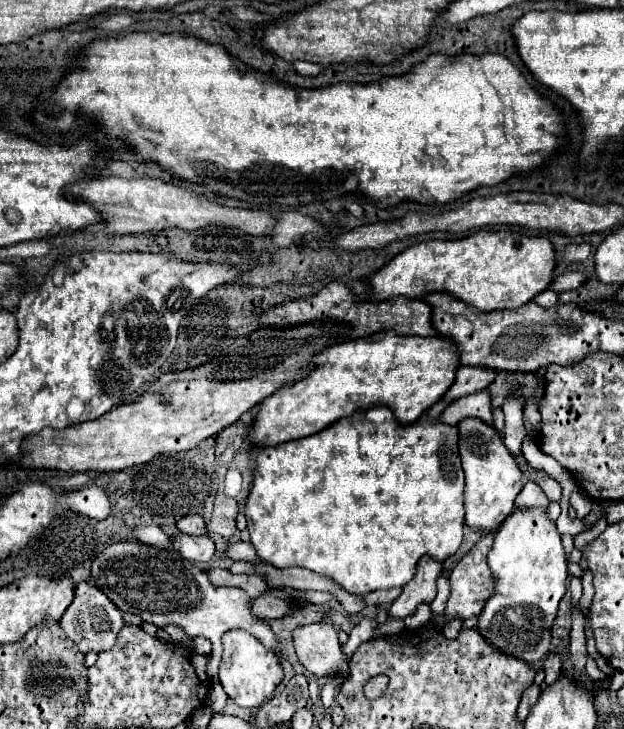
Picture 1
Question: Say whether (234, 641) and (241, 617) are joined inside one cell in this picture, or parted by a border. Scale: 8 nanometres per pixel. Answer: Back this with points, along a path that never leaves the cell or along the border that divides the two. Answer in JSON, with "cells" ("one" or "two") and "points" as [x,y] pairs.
{"cells":"two","points":[[220,681],[218,671],[222,662],[222,639],[228,631],[247,631],[251,636],[258,639],[268,651],[281,656]]}

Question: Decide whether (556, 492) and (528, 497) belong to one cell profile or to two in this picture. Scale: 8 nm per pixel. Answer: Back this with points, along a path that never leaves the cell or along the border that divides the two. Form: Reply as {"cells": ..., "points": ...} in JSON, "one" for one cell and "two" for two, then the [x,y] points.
{"cells":"two","points":[[536,480],[538,482],[538,485],[540,485],[540,487],[542,487],[542,489],[544,490],[546,497],[548,497],[548,499],[551,502]]}

